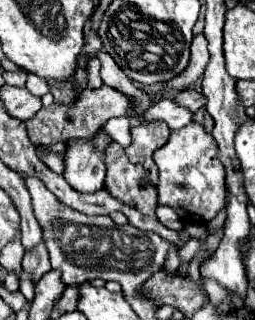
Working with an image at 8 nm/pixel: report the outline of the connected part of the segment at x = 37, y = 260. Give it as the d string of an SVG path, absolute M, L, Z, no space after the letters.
M41 240L35 248L31 250L25 250L25 256L23 256L23 270L31 272L35 282L37 278L41 278L41 274L49 272L51 270L51 264L49 264L49 252L47 252L47 246L45 246L45 240Z

